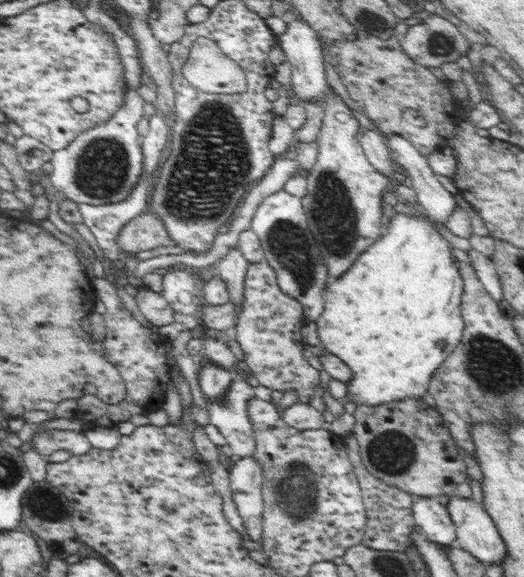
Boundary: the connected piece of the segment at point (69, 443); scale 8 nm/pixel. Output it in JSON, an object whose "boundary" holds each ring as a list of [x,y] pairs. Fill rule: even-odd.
{"boundary":[[[58,429],[36,431],[30,444],[43,458],[55,451],[67,451],[72,456],[86,455],[93,447],[85,434]]]}

